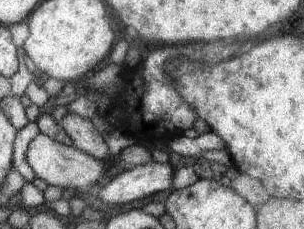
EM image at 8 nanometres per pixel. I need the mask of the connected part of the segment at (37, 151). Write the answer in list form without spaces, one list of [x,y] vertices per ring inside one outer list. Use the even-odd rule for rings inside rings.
[[[41,133],[29,141],[25,151],[25,160],[35,173],[35,177],[45,184],[61,188],[73,187],[76,192],[99,184],[103,173],[107,171],[105,159],[93,159],[87,153],[79,151],[73,146],[66,147],[61,143],[56,143]]]

